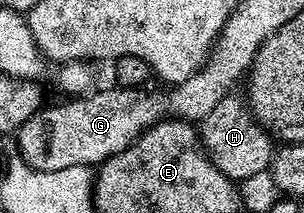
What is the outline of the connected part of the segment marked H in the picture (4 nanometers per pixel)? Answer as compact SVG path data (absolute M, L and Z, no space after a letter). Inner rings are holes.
M232 94L221 98L213 110L198 125L199 143L208 156L230 180L241 182L253 174L261 174L271 167L271 157L275 155L276 145L273 137L254 116L242 95Z

